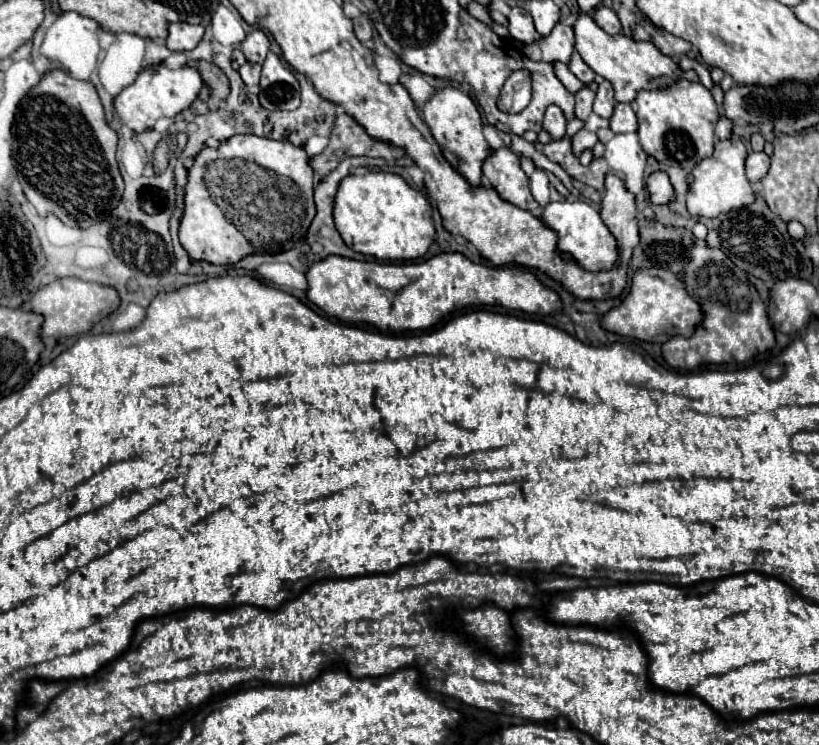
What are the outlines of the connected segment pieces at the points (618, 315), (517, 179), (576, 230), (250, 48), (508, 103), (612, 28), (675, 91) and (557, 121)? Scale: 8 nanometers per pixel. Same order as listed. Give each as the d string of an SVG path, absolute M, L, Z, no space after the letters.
M659 267L639 269L633 275L631 289L627 297L621 301L621 305L613 307L599 319L601 327L607 331L649 343L665 343L675 335L689 337L701 321L703 321L701 307L687 295L683 283L671 271Z
M495 149L483 163L483 175L505 201L525 211L535 211L539 207L529 191L529 177L519 167L519 157L511 149Z
M555 201L545 205L539 217L549 229L557 233L557 251L575 259L585 271L607 271L617 261L617 241L603 225L599 213L585 201Z
M253 29L245 41L241 43L241 51L245 53L247 61L251 63L263 63L265 55L269 53L269 39L261 29Z
M513 71L505 81L497 107L505 113L519 113L530 103L532 97L531 75L528 71Z
M599 5L599 7L593 11L593 19L595 19L595 23L597 23L603 31L607 31L609 35L621 33L621 23L619 23L619 17L615 15L613 9L609 9L609 7L605 7L605 5Z
M679 79L665 89L641 91L635 103L639 119L639 143L647 155L653 155L667 167L679 165L685 171L691 171L697 163L713 155L719 109L713 101L711 91L701 83Z
M549 105L543 119L543 129L551 135L551 139L563 139L565 137L565 117L557 105Z

